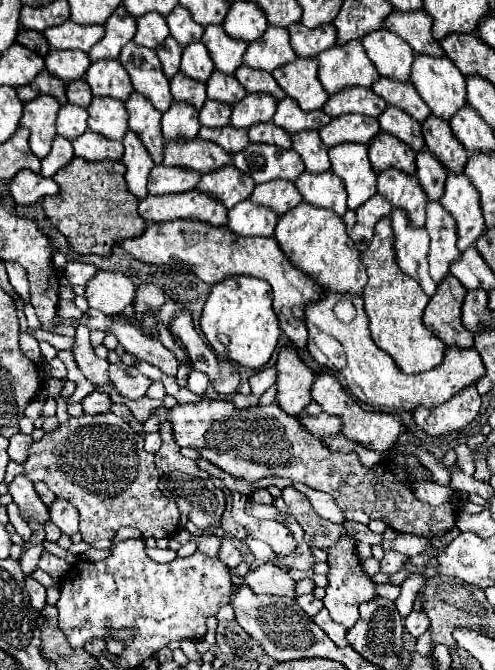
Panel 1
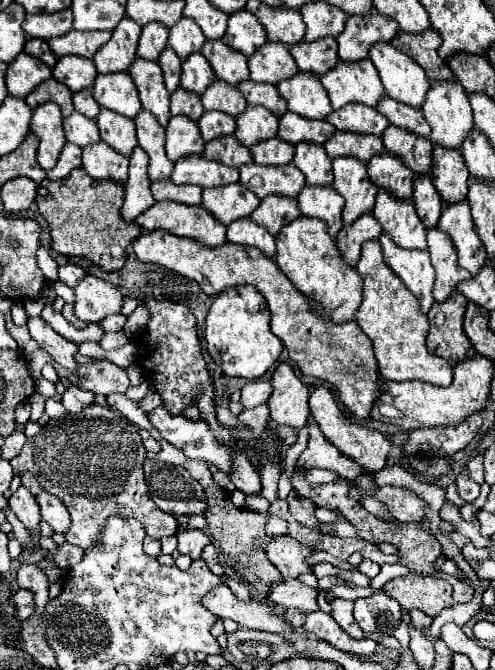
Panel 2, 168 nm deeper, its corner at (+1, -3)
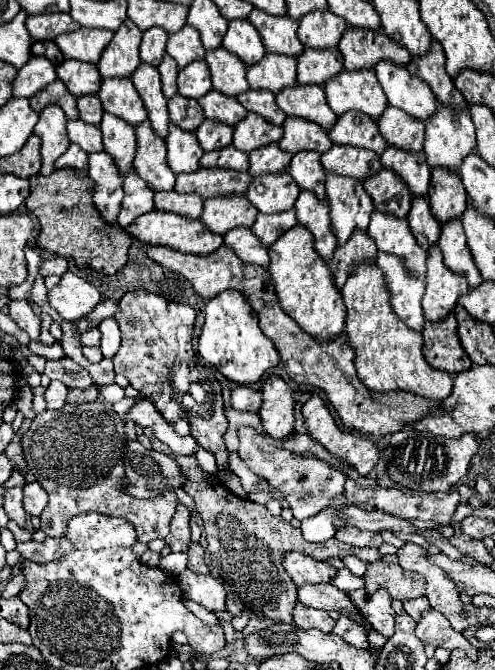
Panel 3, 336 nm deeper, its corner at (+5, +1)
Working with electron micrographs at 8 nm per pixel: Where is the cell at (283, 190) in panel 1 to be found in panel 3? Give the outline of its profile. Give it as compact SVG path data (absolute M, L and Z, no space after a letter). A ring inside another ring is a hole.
M294 208L286 210L286 212L276 212L276 214L258 214L254 226L250 228L260 242L268 248L270 244L276 242L278 236L282 236L286 230L290 230L296 222L296 214Z

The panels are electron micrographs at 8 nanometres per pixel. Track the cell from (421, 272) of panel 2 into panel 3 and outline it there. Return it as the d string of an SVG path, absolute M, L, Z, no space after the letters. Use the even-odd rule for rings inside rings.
M380 252L376 258L378 268L384 272L384 282L390 292L390 306L402 322L416 332L424 330L422 294L426 288L424 280L416 280L404 268L402 258Z

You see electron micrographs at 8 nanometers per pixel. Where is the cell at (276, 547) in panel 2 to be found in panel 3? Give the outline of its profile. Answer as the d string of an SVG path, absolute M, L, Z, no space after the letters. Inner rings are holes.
M300 552L284 554L282 562L298 586L330 582L336 576L336 570L332 566L328 566L326 562L318 562L318 560L306 556L306 554L300 554Z

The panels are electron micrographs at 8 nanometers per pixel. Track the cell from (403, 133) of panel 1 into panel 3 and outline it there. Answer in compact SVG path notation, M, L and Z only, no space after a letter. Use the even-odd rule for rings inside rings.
M388 146L384 150L384 154L380 156L380 162L384 168L388 168L400 176L400 180L408 186L412 196L420 198L420 196L428 194L430 168L426 164L424 152L414 154L414 152L406 152L406 150Z

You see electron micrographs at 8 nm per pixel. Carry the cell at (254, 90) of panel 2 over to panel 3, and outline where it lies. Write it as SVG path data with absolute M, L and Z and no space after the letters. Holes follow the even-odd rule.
M248 90L248 92L238 96L238 102L248 112L264 116L274 126L282 126L282 122L286 120L286 114L276 106L276 96L266 92L266 90Z

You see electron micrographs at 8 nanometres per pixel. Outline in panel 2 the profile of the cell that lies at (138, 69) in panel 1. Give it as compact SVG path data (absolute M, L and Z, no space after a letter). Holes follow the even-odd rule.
M136 58L130 64L128 74L138 88L142 108L150 110L158 118L158 122L166 126L170 120L170 92L162 82L162 70L158 62Z

